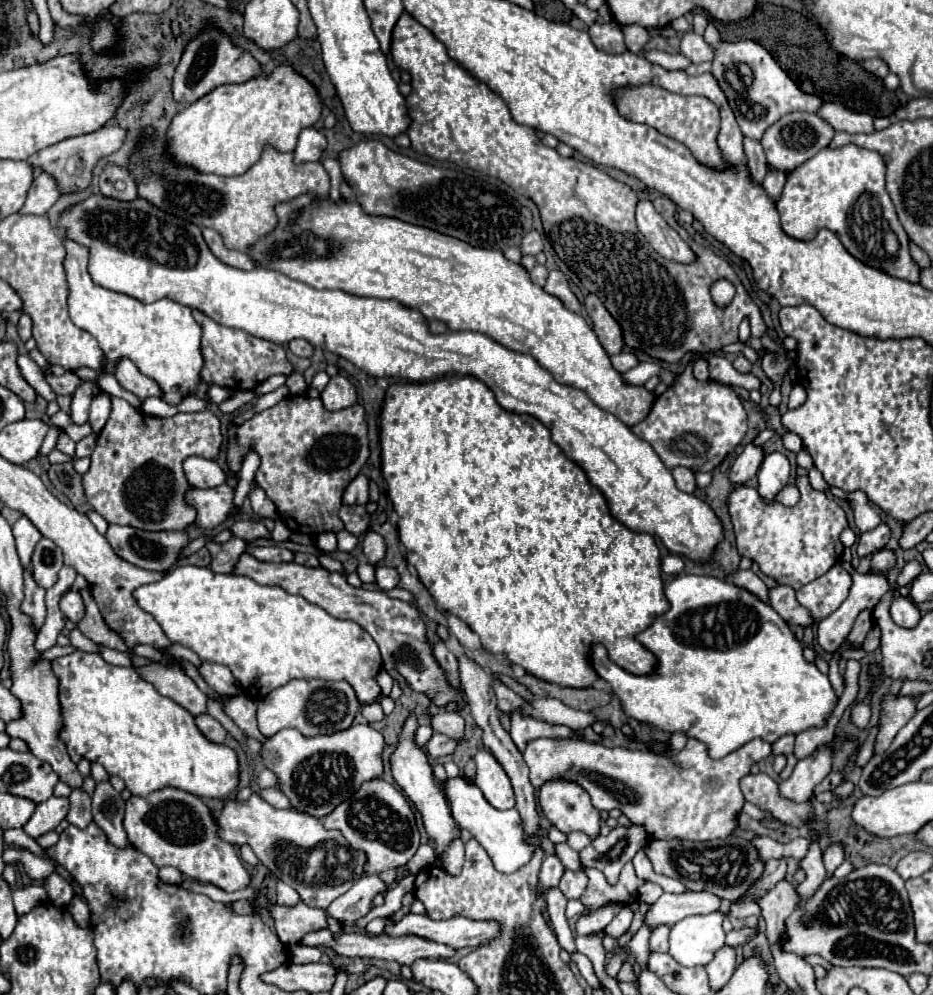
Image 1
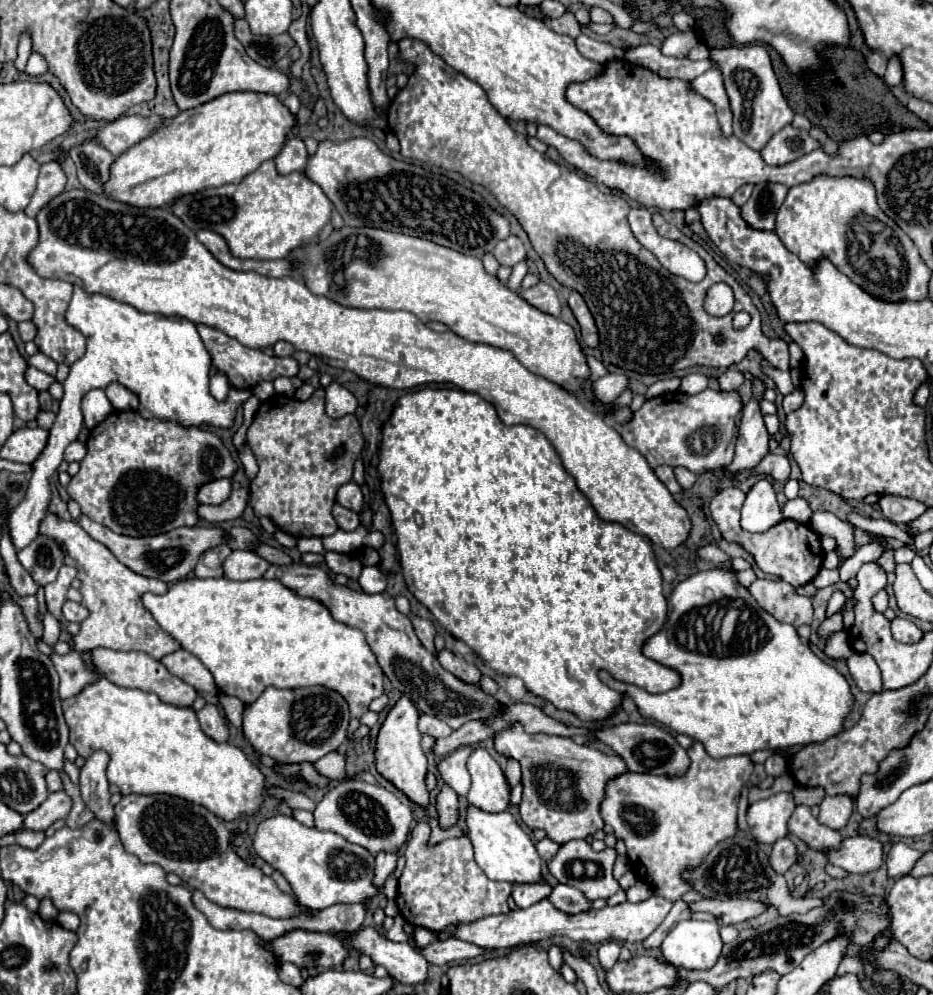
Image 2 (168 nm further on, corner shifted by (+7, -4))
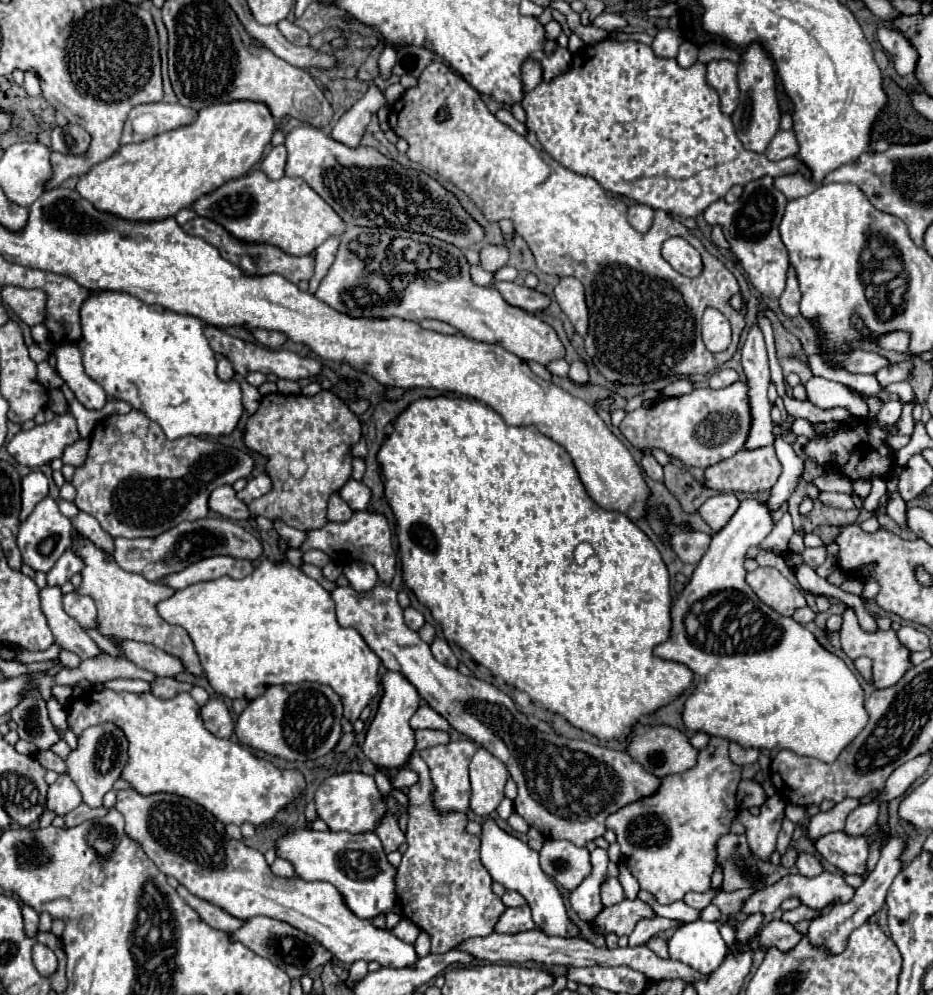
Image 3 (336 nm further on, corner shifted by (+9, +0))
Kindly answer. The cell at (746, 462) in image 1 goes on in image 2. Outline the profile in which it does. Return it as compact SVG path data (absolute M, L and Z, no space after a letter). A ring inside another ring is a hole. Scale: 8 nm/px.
M749 372L744 373L744 377L752 382L752 398L744 406L744 412L742 412L736 454L734 454L732 464L728 466L730 472L754 468L770 450L768 448L768 432L764 428L764 418L760 412L760 400L764 398L766 386L762 380L754 378Z

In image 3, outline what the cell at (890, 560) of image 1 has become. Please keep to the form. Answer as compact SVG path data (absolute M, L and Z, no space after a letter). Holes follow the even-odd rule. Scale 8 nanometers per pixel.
M854 614L844 616L842 628L840 628L840 640L842 640L842 650L846 652L848 658L856 660L858 656L868 656L868 658L874 660L874 686L876 688L894 686L904 676L904 672L912 666L910 650L898 642L896 632L892 628L890 630L880 630L878 628L876 632L866 632L866 630L862 630L862 626L858 624Z

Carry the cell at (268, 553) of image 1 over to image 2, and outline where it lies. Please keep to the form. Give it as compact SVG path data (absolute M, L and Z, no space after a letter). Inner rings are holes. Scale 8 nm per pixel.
M232 550L224 560L224 578L228 580L254 580L262 578L268 570L268 562L250 550Z

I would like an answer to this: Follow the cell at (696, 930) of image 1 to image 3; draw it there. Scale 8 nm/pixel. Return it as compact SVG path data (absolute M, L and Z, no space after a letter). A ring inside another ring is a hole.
M696 920L682 924L668 940L672 960L680 960L704 974L714 972L726 956L726 942L718 932L716 922Z

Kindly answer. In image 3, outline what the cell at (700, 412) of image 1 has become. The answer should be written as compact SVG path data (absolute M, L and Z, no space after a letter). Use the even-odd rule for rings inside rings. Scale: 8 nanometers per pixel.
M734 382L722 390L698 388L684 396L662 398L654 402L652 408L636 408L634 412L628 412L620 424L620 432L644 454L660 448L686 466L708 468L742 450L750 430L746 390L744 382Z

